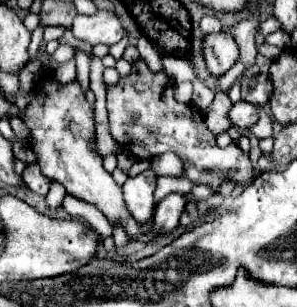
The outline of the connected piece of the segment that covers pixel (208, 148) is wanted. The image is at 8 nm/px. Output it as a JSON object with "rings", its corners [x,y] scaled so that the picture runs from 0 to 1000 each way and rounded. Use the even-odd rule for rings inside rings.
{"rings":[[[461,205],[441,244],[401,257],[394,277],[360,283],[360,362],[374,446],[461,518],[508,518],[556,492],[582,492],[623,524],[623,577],[657,603],[697,596],[724,622],[737,622],[758,583],[785,583],[798,603],[825,603],[852,583],[838,505],[818,498],[798,466],[737,485],[724,440],[690,414],[670,355],[589,329],[582,264],[549,231],[502,238],[495,212]]]}

